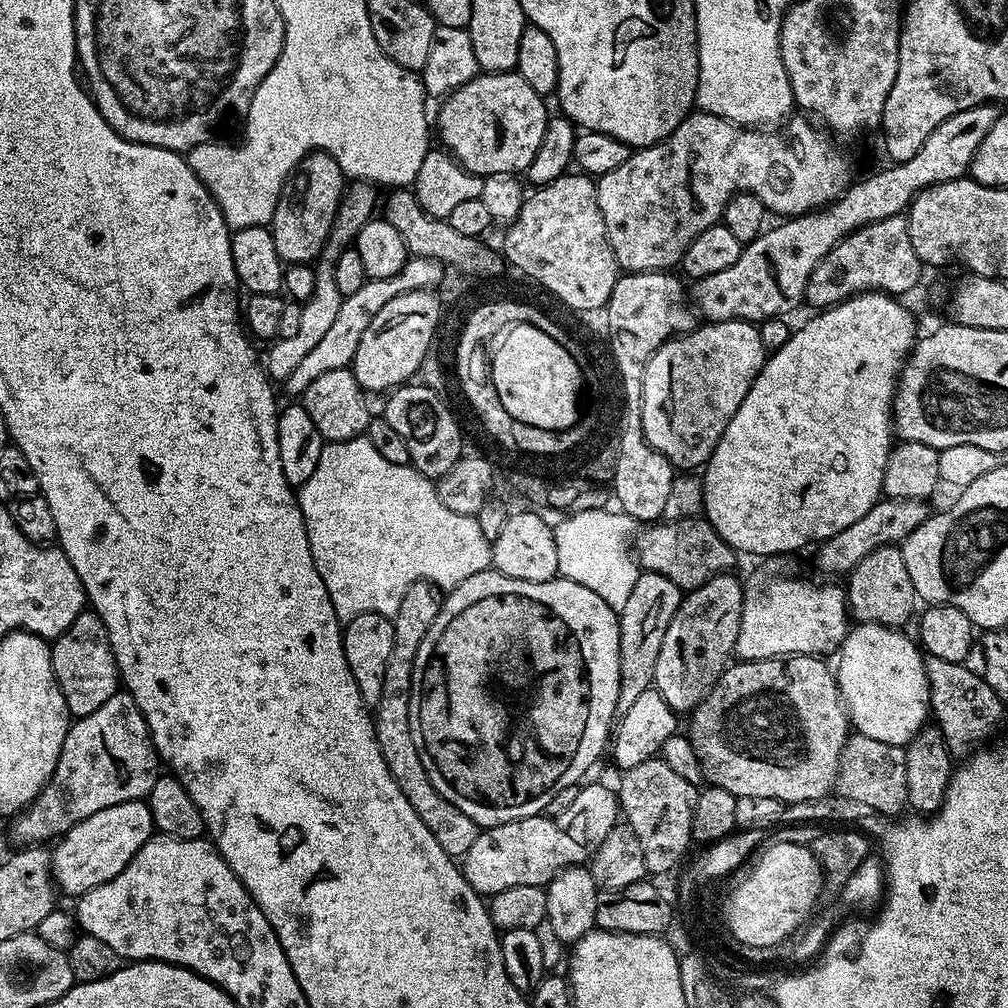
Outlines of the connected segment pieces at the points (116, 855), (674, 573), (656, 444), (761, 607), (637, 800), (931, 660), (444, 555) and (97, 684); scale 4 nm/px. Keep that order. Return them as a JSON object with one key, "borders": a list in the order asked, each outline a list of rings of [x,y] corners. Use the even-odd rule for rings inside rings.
{"borders":[[[[144,800],[122,802],[118,806],[110,806],[106,810],[98,810],[98,814],[90,814],[78,826],[74,826],[59,837],[58,843],[51,849],[52,878],[61,893],[71,898],[79,898],[86,890],[94,890],[94,886],[102,886],[102,882],[110,882],[114,874],[122,874],[122,870],[142,850],[142,846],[154,834],[152,815]]],[[[685,516],[671,522],[652,522],[648,528],[637,531],[634,536],[636,563],[645,572],[653,572],[668,578],[681,590],[702,586],[710,578],[723,576],[738,559],[738,553],[714,530],[707,518]]],[[[726,320],[716,323],[704,322],[697,326],[693,332],[677,334],[673,336],[671,340],[667,340],[667,342],[653,354],[650,358],[650,362],[646,362],[644,377],[642,378],[642,430],[644,431],[644,437],[648,445],[662,453],[677,469],[696,470],[696,467],[699,469],[701,466],[707,465],[708,459],[714,454],[714,450],[726,430],[726,426],[734,418],[738,406],[742,406],[742,402],[746,398],[750,386],[756,381],[757,374],[763,370],[765,359],[766,349],[762,346],[759,327],[757,327],[755,323],[748,323],[745,320]]],[[[776,558],[767,561],[768,568],[760,568],[744,584],[744,605],[740,629],[736,639],[735,655],[741,661],[771,660],[785,656],[819,656],[828,658],[839,653],[850,631],[850,613],[848,597],[839,583],[811,584],[808,580],[799,580],[796,576],[787,576],[781,561]]],[[[663,758],[642,762],[638,766],[627,769],[621,776],[624,777],[620,780],[620,788],[618,787],[620,811],[628,827],[634,830],[634,834],[638,834],[638,843],[642,846],[642,862],[646,862],[646,873],[652,878],[664,876],[667,872],[674,871],[681,861],[682,864],[689,855],[688,847],[693,847],[692,823],[698,795],[697,785],[686,782],[682,774],[670,770],[670,766]]],[[[931,654],[924,656],[924,669],[930,690],[930,712],[934,722],[939,725],[950,754],[954,758],[967,758],[977,751],[996,731],[1004,720],[1005,701],[990,690],[979,671],[971,672],[967,663],[946,662],[934,658]]],[[[364,436],[337,444],[325,443],[314,474],[299,485],[298,499],[314,566],[342,622],[367,612],[395,616],[402,604],[402,594],[419,580],[429,580],[451,590],[466,582],[466,578],[492,568],[492,545],[486,534],[482,534],[475,516],[454,514],[454,510],[442,506],[433,481],[408,464],[386,462]]],[[[80,612],[65,632],[56,637],[51,649],[56,685],[62,690],[62,698],[66,698],[69,717],[79,718],[94,714],[94,710],[98,710],[98,706],[102,706],[106,698],[117,692],[116,659],[112,653],[110,638],[106,634],[106,626],[96,612]]]]}

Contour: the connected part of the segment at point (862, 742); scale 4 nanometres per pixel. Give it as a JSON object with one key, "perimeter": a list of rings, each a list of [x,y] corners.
{"perimeter":[[[849,735],[840,755],[840,775],[836,777],[839,795],[869,805],[875,814],[899,817],[908,802],[906,790],[906,754],[904,748],[890,742],[878,742],[878,738]]]}

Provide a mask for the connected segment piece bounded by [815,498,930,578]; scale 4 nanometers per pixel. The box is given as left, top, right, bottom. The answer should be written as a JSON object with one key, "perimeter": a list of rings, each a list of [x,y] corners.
{"perimeter":[[[887,498],[877,500],[873,508],[866,510],[866,514],[862,514],[862,518],[858,518],[858,522],[846,526],[846,530],[834,534],[815,549],[815,551],[817,550],[817,566],[822,571],[829,572],[832,575],[829,577],[843,577],[851,572],[854,566],[858,566],[858,562],[862,562],[862,558],[866,558],[866,554],[870,554],[887,544],[899,545],[910,534],[914,534],[917,526],[923,520],[928,519],[930,515],[928,506],[922,500],[889,500]]]}

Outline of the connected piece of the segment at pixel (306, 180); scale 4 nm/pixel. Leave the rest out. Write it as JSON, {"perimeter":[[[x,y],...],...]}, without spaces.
{"perimeter":[[[312,152],[298,162],[280,191],[270,225],[274,246],[285,265],[312,264],[315,256],[319,257],[323,253],[345,187],[344,172],[330,153]]]}

